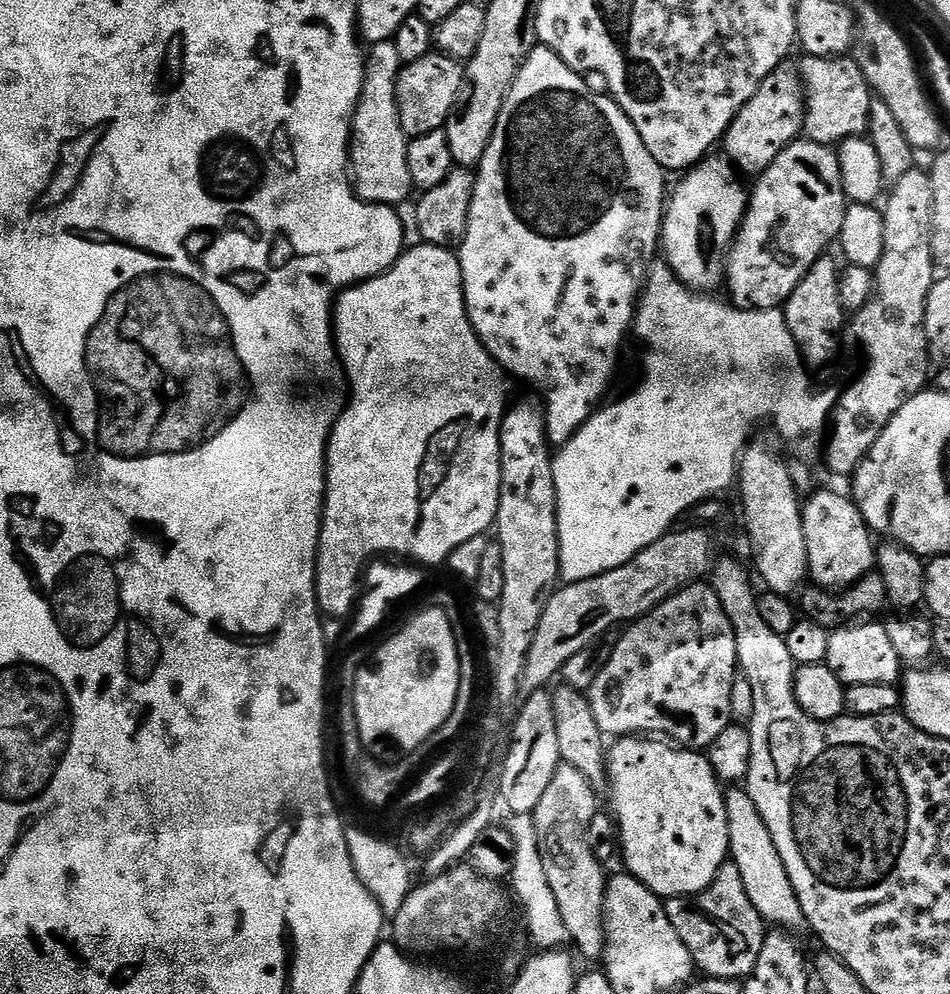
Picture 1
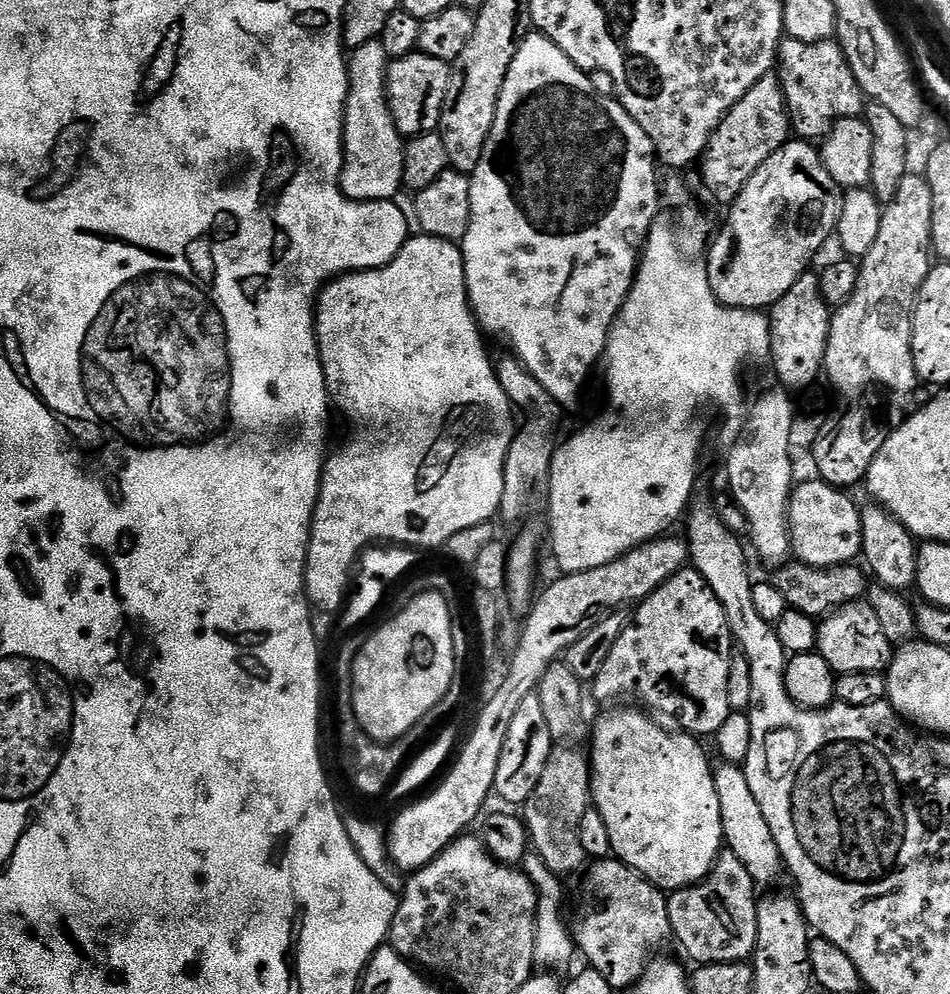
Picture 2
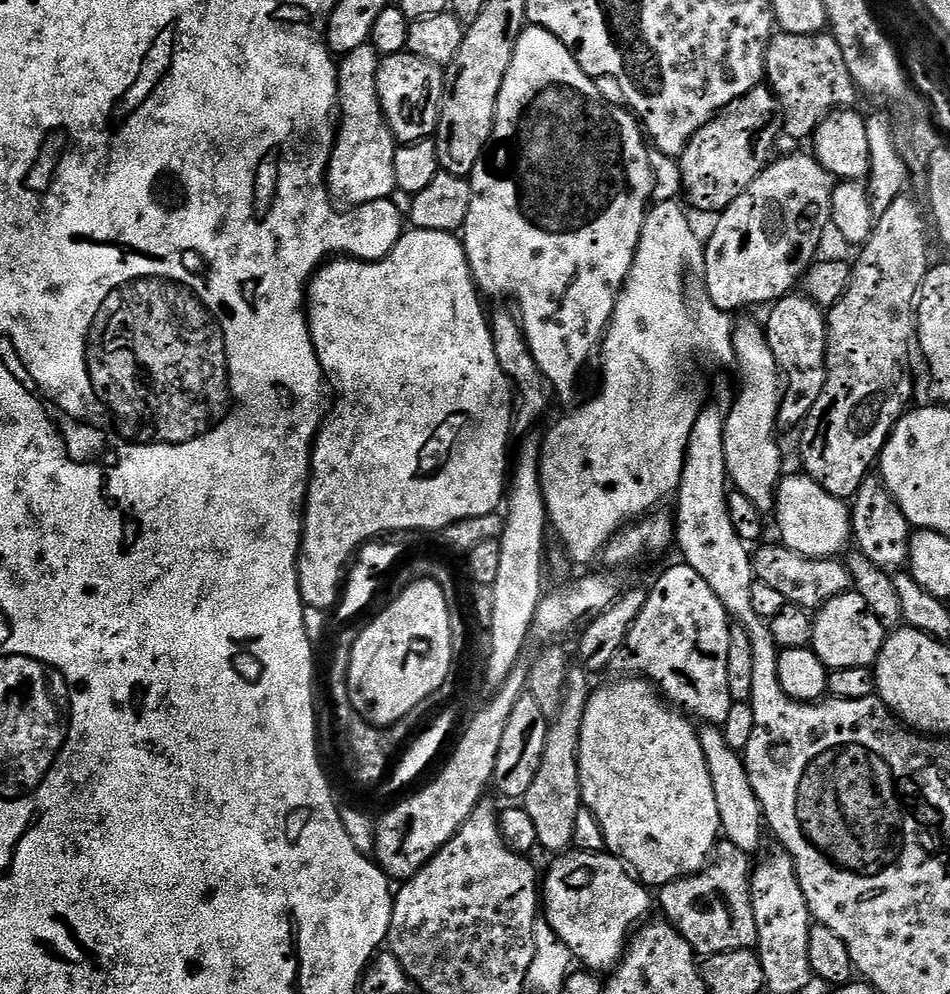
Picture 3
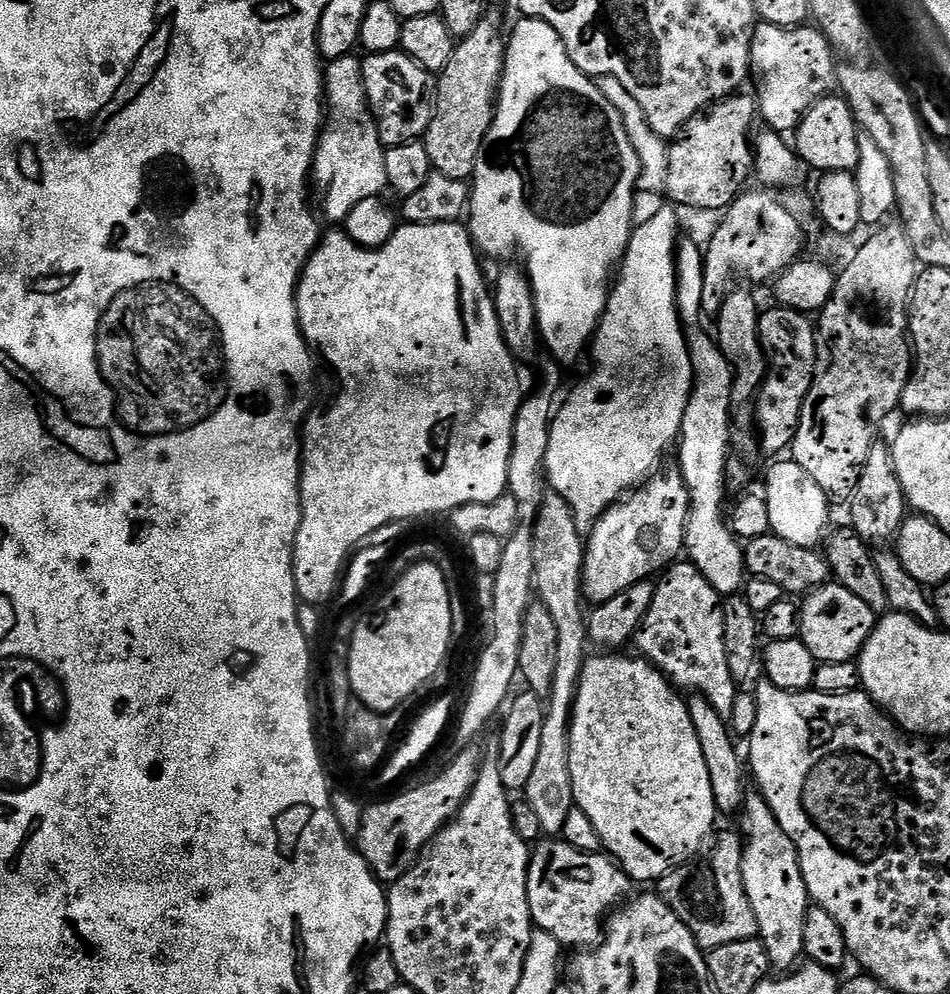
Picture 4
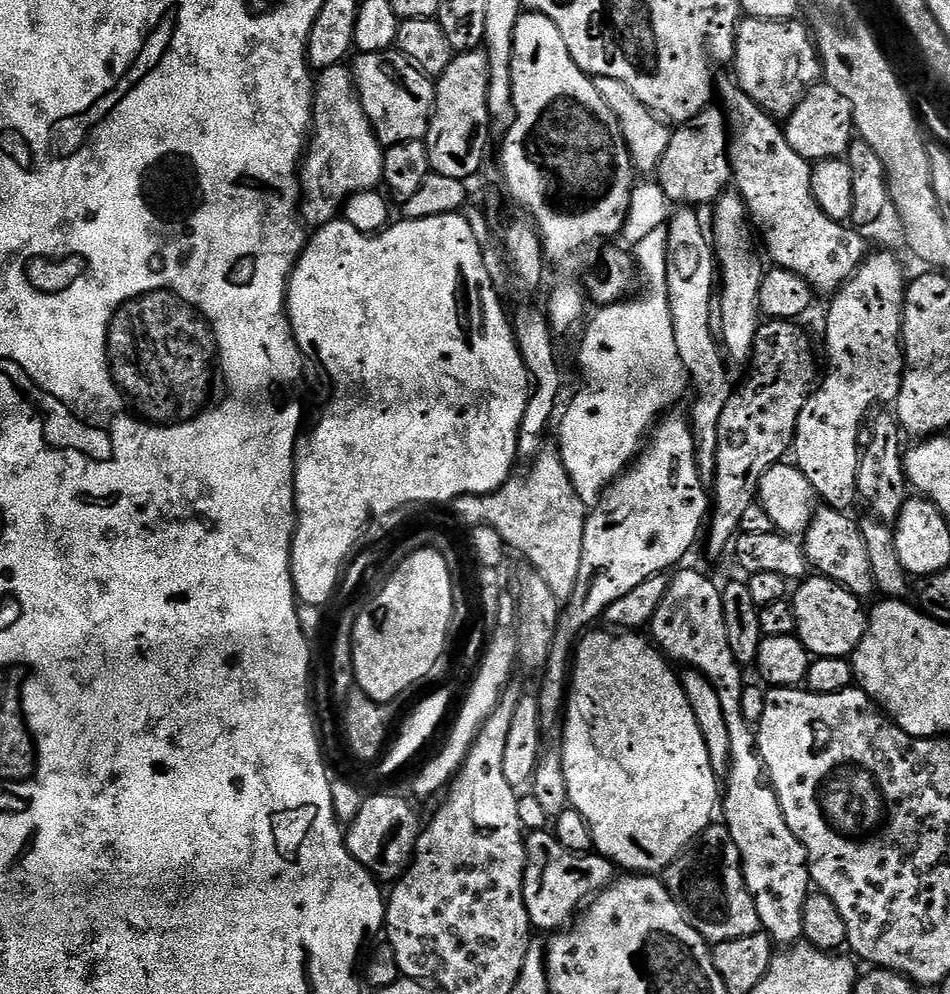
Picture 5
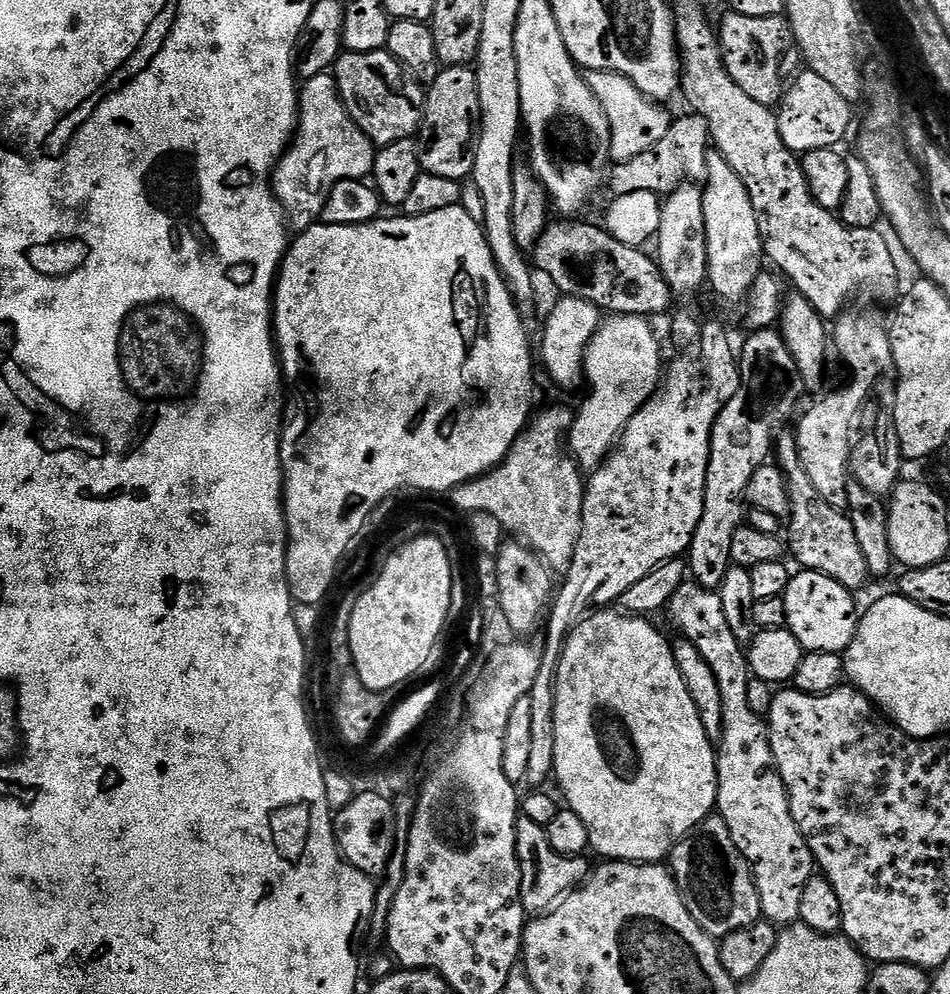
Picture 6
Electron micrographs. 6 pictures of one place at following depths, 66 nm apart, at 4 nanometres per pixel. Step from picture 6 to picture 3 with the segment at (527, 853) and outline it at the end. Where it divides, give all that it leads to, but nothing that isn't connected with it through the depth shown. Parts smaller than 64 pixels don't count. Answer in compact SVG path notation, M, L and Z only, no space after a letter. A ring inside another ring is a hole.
M568 850L553 860L556 861L549 866L548 873L545 876L543 873L542 876L542 916L543 919L544 916L548 919L545 920L547 927L552 928L558 934L558 938L562 938L562 942L566 942L566 946L572 951L573 961L580 963L581 960L584 963L581 965L593 974L611 973L623 960L634 929L645 919L643 916L654 908L653 893L652 896L648 893L651 891L633 875L623 860L619 860L607 850Z

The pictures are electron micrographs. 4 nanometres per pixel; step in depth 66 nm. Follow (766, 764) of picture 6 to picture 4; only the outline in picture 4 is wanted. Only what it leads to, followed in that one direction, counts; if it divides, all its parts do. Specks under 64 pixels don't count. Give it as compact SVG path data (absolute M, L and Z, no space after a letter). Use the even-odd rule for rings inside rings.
M676 562L659 577L654 602L634 637L635 651L643 659L656 665L677 689L705 696L714 710L730 714L734 710L738 686L730 674L730 662L726 662L726 630L724 629L724 606L720 593L706 582L706 578L690 562ZM749 795L744 801L743 816L742 882L746 886L746 898L750 898L754 918L758 918L758 938L766 946L769 965L775 971L777 968L777 973L784 974L795 969L804 956L806 914L810 907L810 897L802 878L800 855L794 842L790 842L790 834L782 830L778 818L774 818L763 796Z

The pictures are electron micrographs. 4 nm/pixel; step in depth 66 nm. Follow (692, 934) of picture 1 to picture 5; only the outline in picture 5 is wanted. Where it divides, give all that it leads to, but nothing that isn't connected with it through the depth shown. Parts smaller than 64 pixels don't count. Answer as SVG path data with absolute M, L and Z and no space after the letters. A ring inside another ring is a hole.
M723 823L709 824L707 830L684 849L684 855L679 856L671 868L664 869L662 879L664 885L672 891L684 917L692 923L694 930L698 930L698 934L702 934L712 944L721 944L730 938L744 938L746 934L761 931L754 898L744 881L744 867L740 864L738 846L734 846L734 838L730 838L730 830Z

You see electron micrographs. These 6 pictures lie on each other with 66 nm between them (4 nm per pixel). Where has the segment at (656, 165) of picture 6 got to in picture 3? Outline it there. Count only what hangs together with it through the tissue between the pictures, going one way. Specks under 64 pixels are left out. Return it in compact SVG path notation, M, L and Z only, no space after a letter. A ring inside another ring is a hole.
M771 87L755 88L730 102L730 106L723 108L710 123L698 130L678 158L684 179L682 192L685 197L688 195L687 203L700 212L724 212L726 206L730 206L730 202L734 202L734 198L758 178L762 169L768 167L772 147L781 136L780 102Z

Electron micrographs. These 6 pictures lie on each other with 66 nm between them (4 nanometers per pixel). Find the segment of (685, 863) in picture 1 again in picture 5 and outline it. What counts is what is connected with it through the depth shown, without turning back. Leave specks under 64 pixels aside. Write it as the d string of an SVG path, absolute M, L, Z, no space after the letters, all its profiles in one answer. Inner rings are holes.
M632 630L596 631L585 631L574 644L576 657L572 660L572 684L570 680L566 688L566 703L562 708L562 739L558 744L560 772L564 775L562 788L568 794L568 804L576 808L578 814L582 814L582 818L586 818L592 835L592 848L599 855L605 856L617 869L628 874L660 874L664 869L671 868L672 863L684 855L684 849L713 823L715 816L712 815L715 812L717 815L722 788L721 785L716 785L718 777L714 766L710 766L710 753L706 751L702 730L698 730L698 718L694 718L694 710L690 710L690 702L686 702L686 690L682 690L677 669L672 669L675 667L668 657L647 635L637 634Z

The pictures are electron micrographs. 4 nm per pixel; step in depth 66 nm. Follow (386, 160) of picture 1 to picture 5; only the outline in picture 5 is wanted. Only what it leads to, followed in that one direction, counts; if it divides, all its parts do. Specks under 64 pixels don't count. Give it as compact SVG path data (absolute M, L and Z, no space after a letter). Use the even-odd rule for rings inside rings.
M344 64L325 68L315 77L314 99L312 102L312 127L306 151L302 157L298 179L302 203L298 211L305 225L318 229L341 215L342 205L349 196L356 192L375 189L381 183L384 173L384 148L376 137L372 123L360 105L356 93L356 83L352 80L351 71Z

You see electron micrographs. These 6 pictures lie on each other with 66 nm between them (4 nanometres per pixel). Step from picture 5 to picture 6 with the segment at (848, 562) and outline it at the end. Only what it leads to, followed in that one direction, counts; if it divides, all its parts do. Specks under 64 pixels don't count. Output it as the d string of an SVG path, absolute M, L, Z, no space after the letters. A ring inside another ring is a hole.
M781 431L775 437L774 460L788 482L790 515L786 520L786 548L790 556L792 552L801 569L826 574L826 578L834 578L834 582L846 586L849 590L857 590L856 588L862 587L864 583L869 583L866 557L858 546L858 537L854 535L854 526L847 511L830 506L822 498L822 494L814 490L814 485L811 484L800 461L796 438L791 431Z

